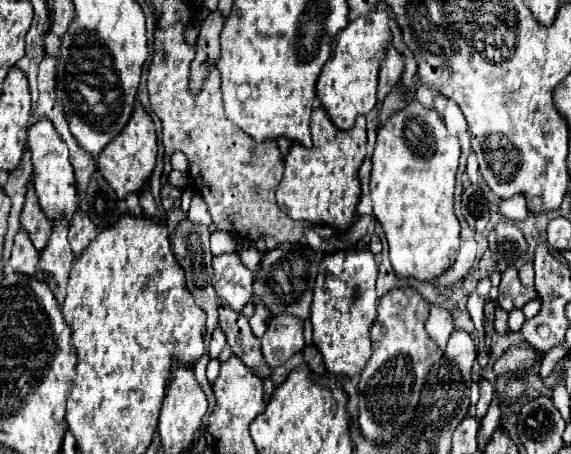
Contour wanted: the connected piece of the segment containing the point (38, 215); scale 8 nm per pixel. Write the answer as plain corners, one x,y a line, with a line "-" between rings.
29,186
29,192
27,192
27,200
25,200
25,206
21,212
21,224
23,224
23,230
29,234
37,252
41,252
45,248
53,228
51,228
51,222
43,216
43,210
39,208
39,198
37,198
33,186

